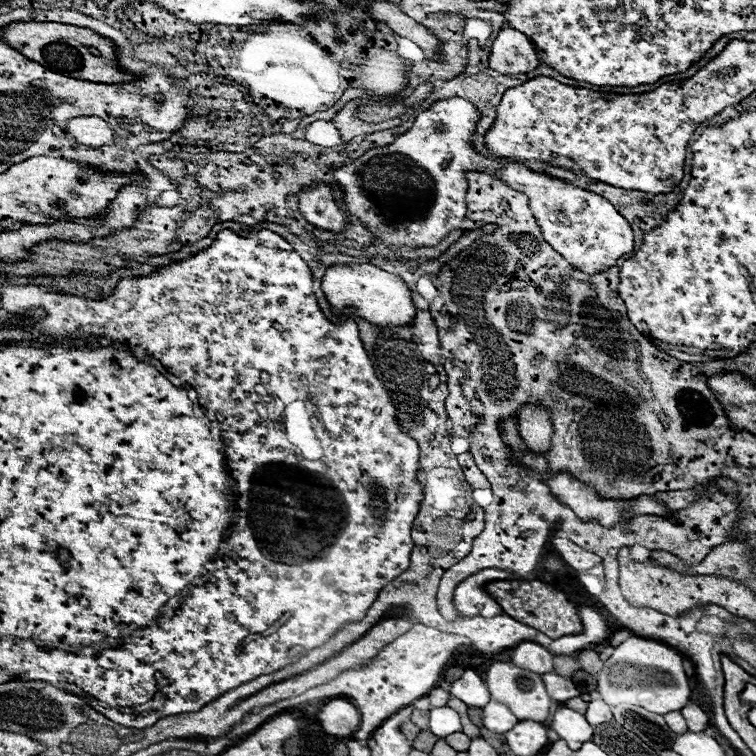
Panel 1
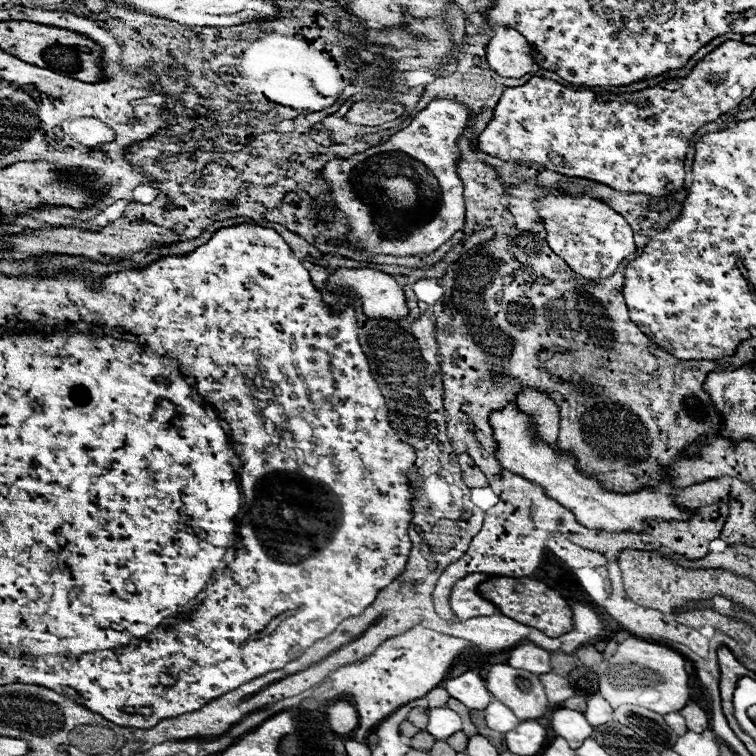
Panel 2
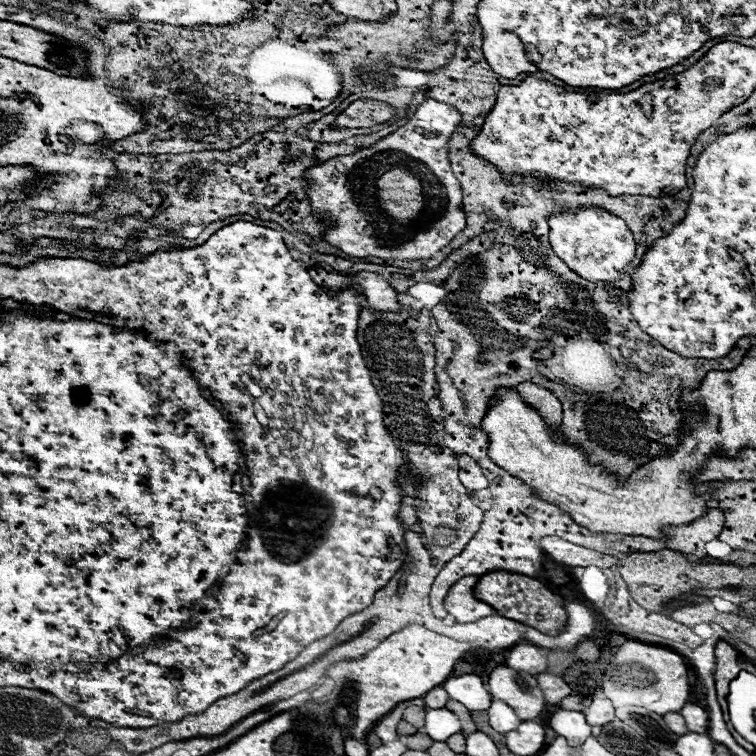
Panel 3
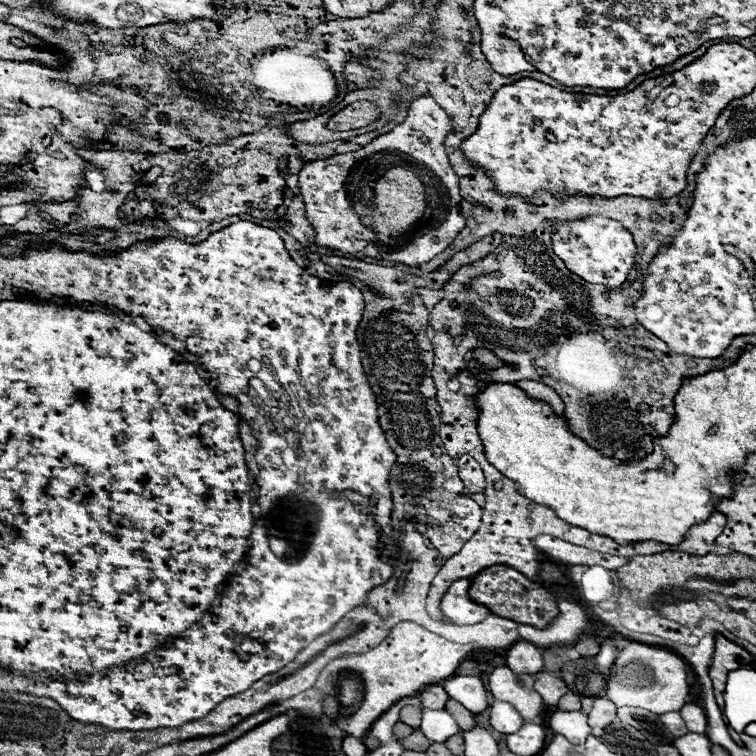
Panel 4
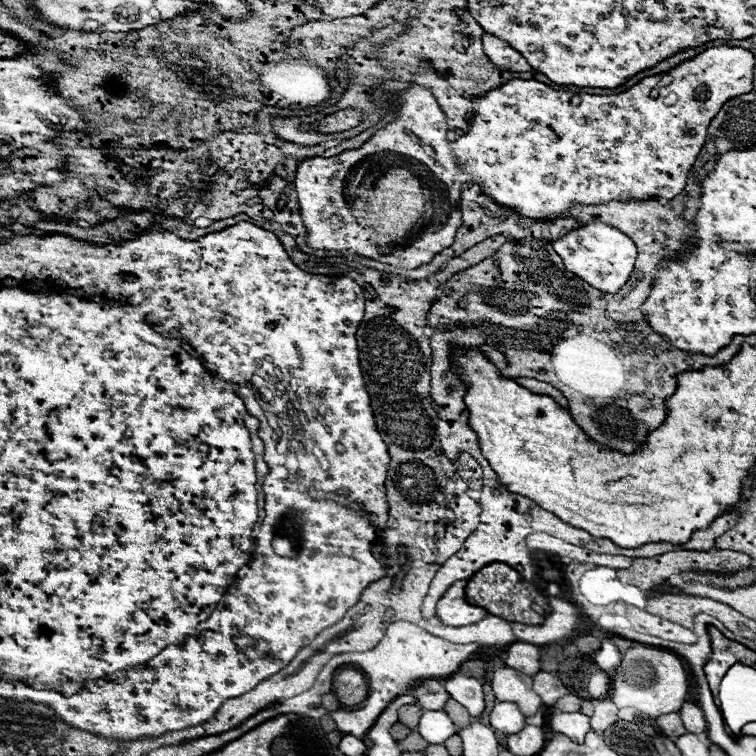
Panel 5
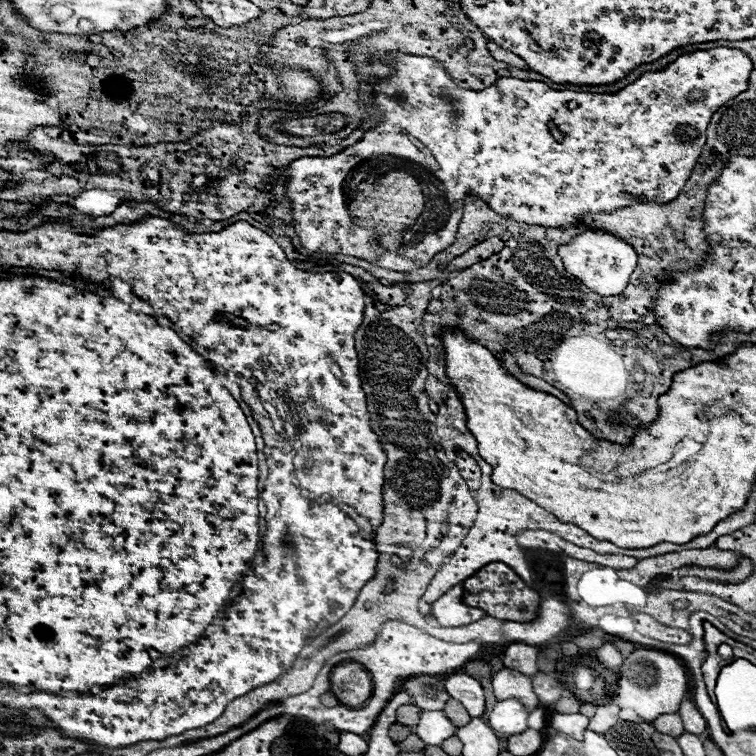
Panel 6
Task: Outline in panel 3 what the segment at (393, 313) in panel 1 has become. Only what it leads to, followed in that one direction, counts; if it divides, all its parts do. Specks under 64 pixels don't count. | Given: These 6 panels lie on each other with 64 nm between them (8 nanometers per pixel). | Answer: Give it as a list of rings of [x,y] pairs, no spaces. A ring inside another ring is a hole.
[[[358,272],[352,276],[362,288],[372,310],[400,310],[394,288],[378,274]]]

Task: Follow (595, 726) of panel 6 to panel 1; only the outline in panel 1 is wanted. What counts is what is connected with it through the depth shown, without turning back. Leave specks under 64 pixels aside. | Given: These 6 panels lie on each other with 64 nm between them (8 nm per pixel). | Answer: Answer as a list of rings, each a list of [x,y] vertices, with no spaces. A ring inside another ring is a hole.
[[[590,700],[588,702],[588,710],[586,710],[586,718],[592,726],[598,726],[598,724],[604,724],[608,720],[612,720],[612,712],[610,712],[610,706],[604,702],[604,700]]]

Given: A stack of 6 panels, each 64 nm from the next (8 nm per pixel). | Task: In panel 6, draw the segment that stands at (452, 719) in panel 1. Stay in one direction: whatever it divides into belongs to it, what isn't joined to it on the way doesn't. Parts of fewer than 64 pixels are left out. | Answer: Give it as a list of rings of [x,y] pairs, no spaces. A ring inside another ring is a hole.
[[[422,712],[414,734],[428,746],[440,746],[446,738],[456,734],[456,726],[446,718],[444,712]]]

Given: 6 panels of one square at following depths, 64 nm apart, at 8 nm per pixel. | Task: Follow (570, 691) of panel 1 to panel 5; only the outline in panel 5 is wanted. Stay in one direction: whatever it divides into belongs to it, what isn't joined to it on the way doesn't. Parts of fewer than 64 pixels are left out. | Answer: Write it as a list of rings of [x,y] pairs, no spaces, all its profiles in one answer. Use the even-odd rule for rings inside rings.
[[[538,672],[538,674],[534,674],[534,692],[542,698],[542,702],[546,706],[556,704],[558,698],[568,694],[566,686],[556,676],[552,676],[550,672]]]

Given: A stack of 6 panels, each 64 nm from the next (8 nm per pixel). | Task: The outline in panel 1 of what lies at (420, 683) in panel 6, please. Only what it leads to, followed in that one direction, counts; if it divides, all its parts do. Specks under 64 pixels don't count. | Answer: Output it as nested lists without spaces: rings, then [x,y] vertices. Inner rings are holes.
[[[434,688],[428,692],[428,700],[432,706],[446,706],[450,694],[444,690],[444,688]]]

